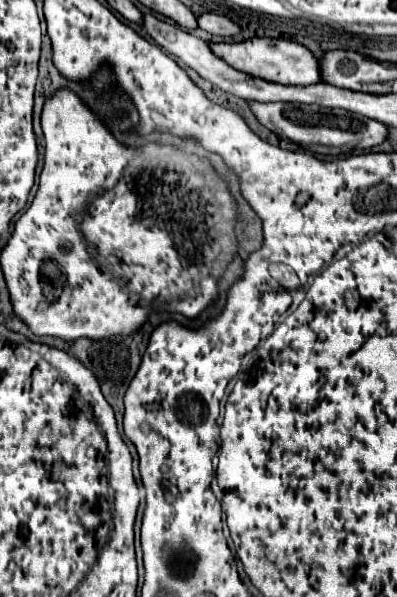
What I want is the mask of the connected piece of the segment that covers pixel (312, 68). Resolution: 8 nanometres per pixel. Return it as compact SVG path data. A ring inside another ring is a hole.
M252 38L244 42L234 44L210 44L212 52L226 60L236 70L242 70L250 76L282 84L282 86L310 86L322 80L320 62L318 58L302 44L296 44L292 40L274 40L274 38Z

